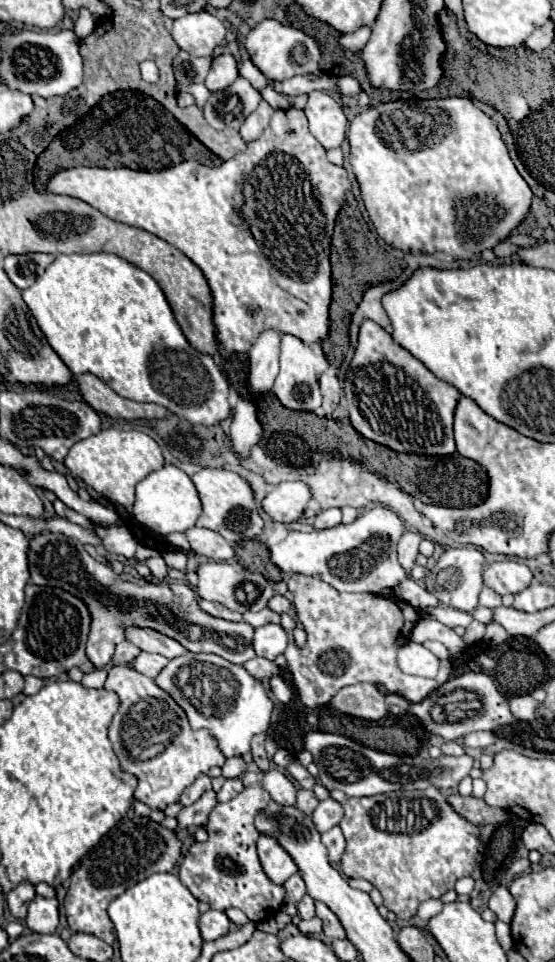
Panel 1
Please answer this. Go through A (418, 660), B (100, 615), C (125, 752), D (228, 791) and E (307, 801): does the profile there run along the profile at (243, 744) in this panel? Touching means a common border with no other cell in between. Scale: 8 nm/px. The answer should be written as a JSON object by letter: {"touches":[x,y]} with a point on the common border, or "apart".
{"A":"apart","B":{"touches":[216,655]},"C":{"touches":[188,718]},"D":"apart","E":"apart"}

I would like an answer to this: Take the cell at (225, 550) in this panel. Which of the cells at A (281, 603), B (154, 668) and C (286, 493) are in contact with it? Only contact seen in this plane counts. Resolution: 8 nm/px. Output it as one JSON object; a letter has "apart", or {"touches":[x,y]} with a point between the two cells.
{"A":"apart","B":"apart","C":"apart"}

